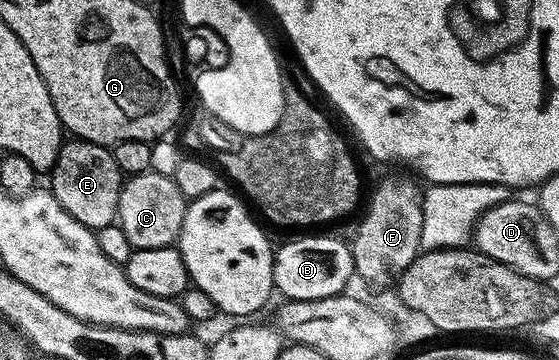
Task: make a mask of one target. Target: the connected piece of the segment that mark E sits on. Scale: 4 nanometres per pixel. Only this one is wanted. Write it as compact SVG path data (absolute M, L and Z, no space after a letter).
M80 138L66 140L49 173L49 179L50 192L77 222L94 231L116 222L123 174L108 146L82 141Z

